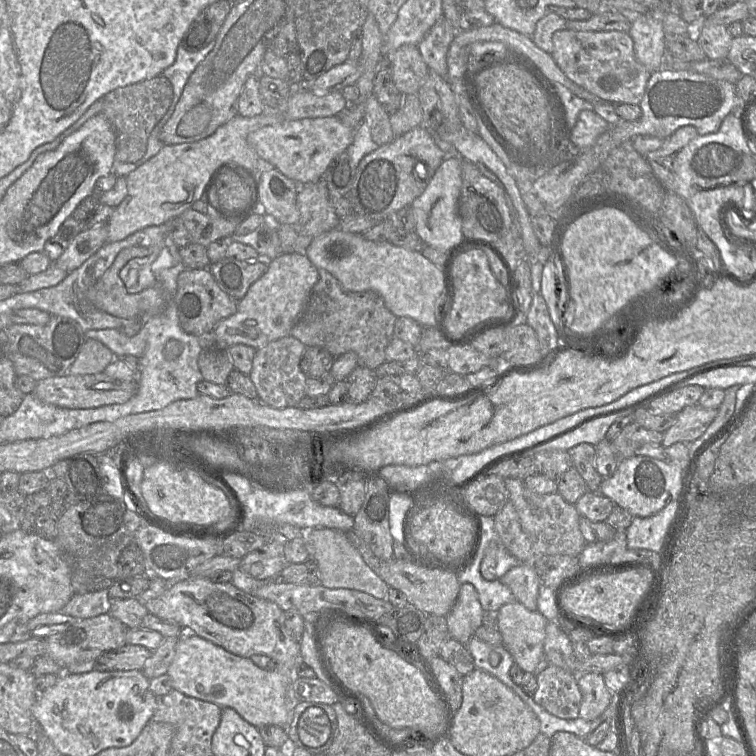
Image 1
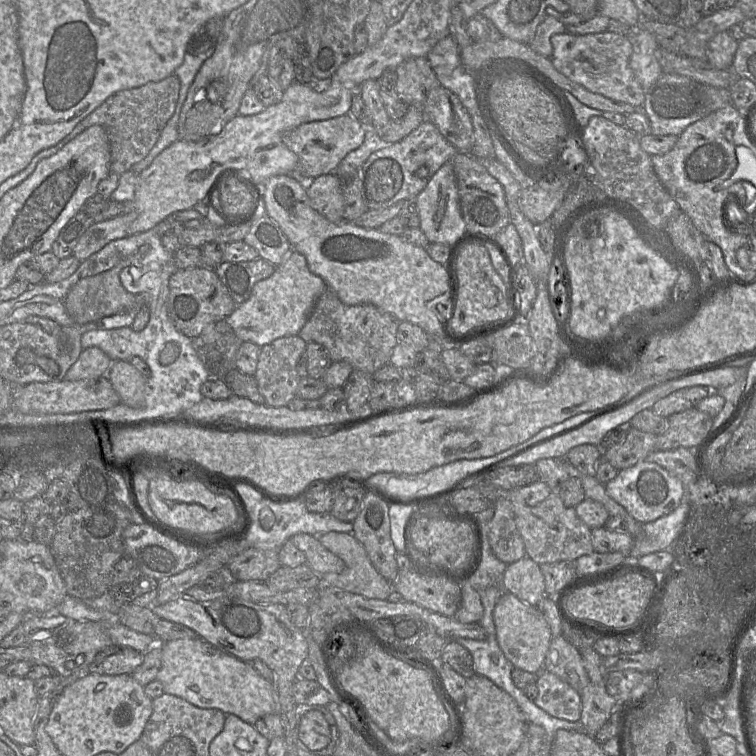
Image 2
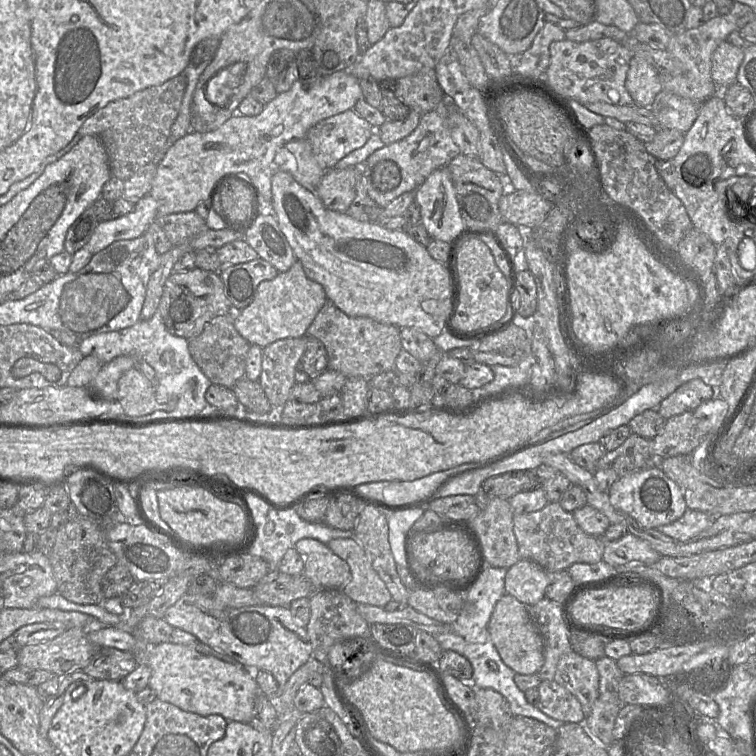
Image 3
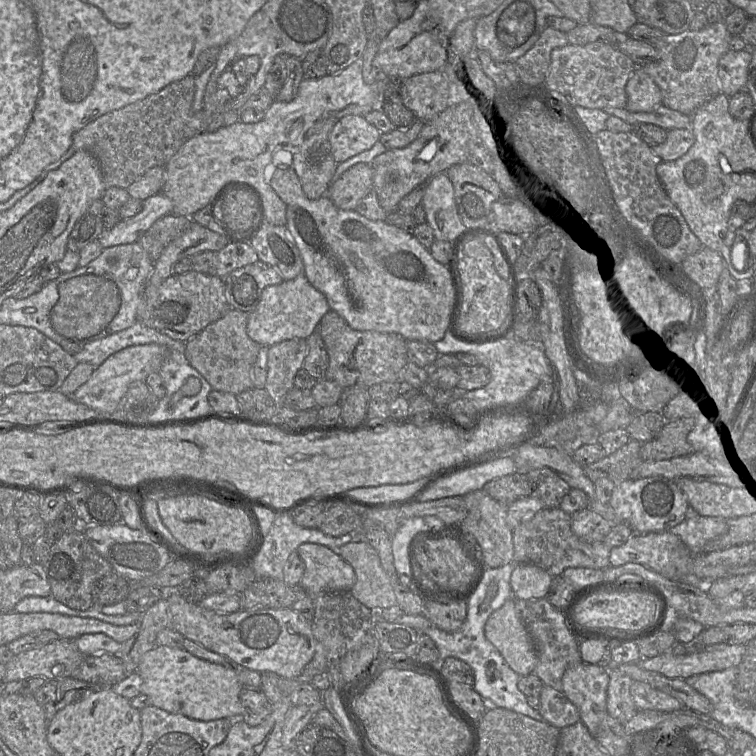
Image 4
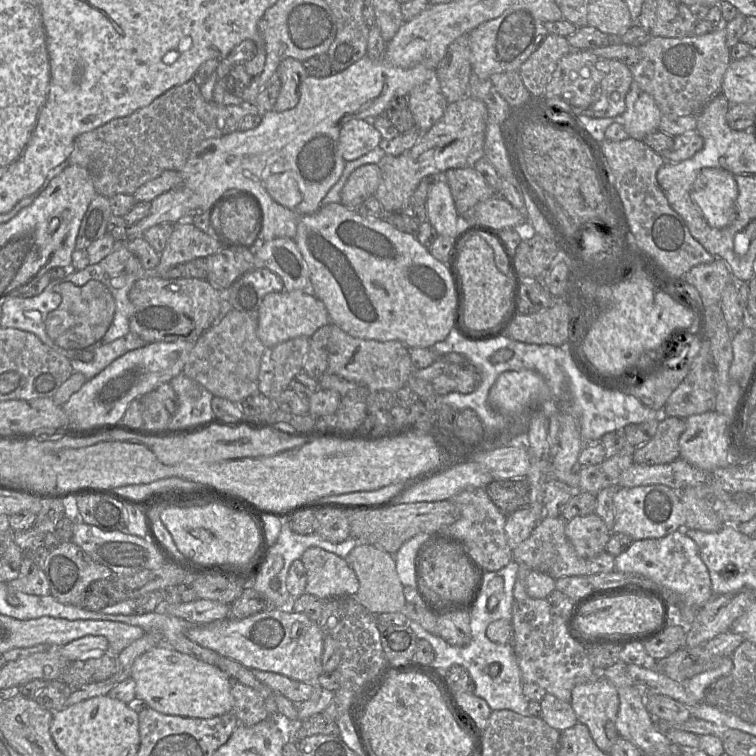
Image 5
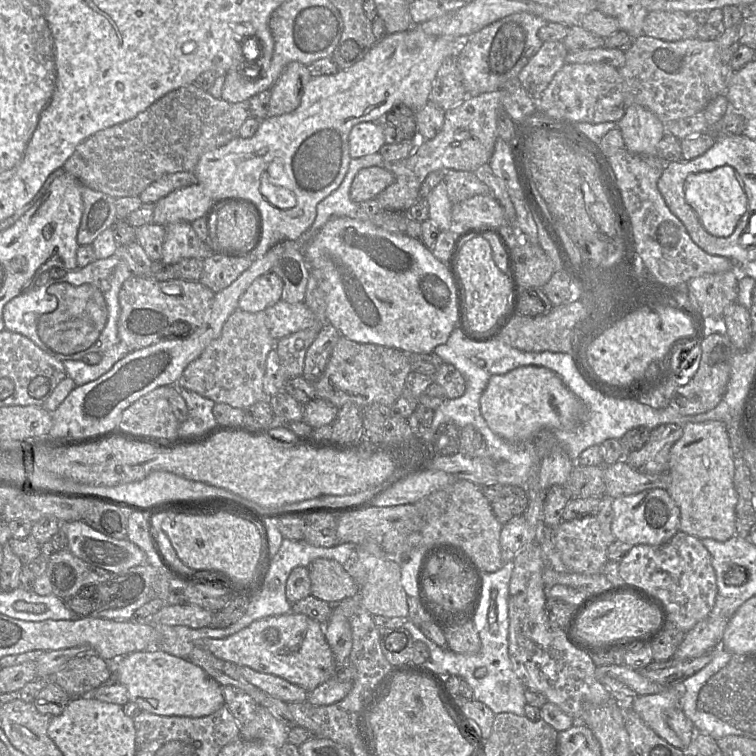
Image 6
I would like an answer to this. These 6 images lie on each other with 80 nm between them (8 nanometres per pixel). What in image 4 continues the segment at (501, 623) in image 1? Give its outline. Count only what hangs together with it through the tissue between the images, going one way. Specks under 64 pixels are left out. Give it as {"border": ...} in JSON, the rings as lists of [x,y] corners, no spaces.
{"border":[[[514,598],[491,613],[485,624],[485,636],[518,675],[526,676],[534,671],[537,654]]]}

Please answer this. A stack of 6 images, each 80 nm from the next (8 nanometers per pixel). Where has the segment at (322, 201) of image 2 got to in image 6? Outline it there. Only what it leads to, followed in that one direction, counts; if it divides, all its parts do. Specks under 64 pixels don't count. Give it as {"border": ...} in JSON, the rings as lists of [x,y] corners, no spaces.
{"border":[[[387,165],[363,168],[355,175],[350,187],[350,199],[359,204],[375,199],[379,193],[395,181]]]}

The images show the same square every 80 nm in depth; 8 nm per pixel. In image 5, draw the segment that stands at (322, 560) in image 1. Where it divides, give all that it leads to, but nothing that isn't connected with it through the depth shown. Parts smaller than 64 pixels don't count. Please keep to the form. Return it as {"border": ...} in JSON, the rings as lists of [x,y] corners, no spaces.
{"border":[[[359,543],[346,557],[354,570],[359,588],[355,595],[357,601],[374,615],[402,612],[406,600],[399,576],[396,571],[394,555],[368,543]]]}

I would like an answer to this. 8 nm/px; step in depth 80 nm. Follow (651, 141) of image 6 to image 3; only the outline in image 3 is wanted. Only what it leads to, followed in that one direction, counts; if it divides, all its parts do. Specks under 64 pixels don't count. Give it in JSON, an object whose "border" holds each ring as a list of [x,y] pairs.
{"border":[[[634,55],[627,72],[625,87],[635,104],[651,106],[662,91],[658,71],[643,57]]]}

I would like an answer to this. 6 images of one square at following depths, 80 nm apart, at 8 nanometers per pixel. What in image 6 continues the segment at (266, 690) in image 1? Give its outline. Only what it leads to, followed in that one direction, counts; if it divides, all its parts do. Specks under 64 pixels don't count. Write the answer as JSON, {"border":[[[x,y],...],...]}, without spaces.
{"border":[[[161,649],[133,652],[114,666],[113,680],[124,685],[130,702],[158,716],[206,717],[225,705],[222,686],[201,667]]]}

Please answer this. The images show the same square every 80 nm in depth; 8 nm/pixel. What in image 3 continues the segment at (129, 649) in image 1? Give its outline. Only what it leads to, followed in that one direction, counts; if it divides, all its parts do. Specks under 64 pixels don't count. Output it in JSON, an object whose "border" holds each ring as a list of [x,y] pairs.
{"border":[[[100,647],[83,671],[93,679],[122,681],[138,664],[131,651]]]}

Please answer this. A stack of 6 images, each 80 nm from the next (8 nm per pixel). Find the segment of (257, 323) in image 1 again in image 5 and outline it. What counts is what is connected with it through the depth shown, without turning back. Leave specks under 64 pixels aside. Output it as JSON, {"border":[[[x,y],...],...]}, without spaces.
{"border":[[[302,290],[267,294],[259,307],[257,319],[257,336],[265,347],[271,349],[297,337],[310,338],[319,328],[330,323],[324,303],[312,292]]]}

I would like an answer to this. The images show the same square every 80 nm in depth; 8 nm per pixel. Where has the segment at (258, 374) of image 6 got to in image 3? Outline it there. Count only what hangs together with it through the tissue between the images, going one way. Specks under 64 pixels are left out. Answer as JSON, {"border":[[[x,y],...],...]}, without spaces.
{"border":[[[231,307],[227,314],[215,317],[207,323],[201,334],[189,340],[188,343],[193,360],[211,383],[229,389],[245,376],[246,358],[250,348],[249,342],[239,334],[234,326],[235,314],[240,311]]]}

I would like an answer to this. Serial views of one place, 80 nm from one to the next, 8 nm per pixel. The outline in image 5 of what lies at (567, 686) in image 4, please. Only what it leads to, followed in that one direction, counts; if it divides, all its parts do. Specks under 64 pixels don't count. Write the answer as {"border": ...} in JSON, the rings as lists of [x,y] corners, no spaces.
{"border":[[[602,676],[576,685],[570,704],[577,721],[586,725],[597,747],[609,754],[619,737],[616,718],[619,710],[617,688]]]}

